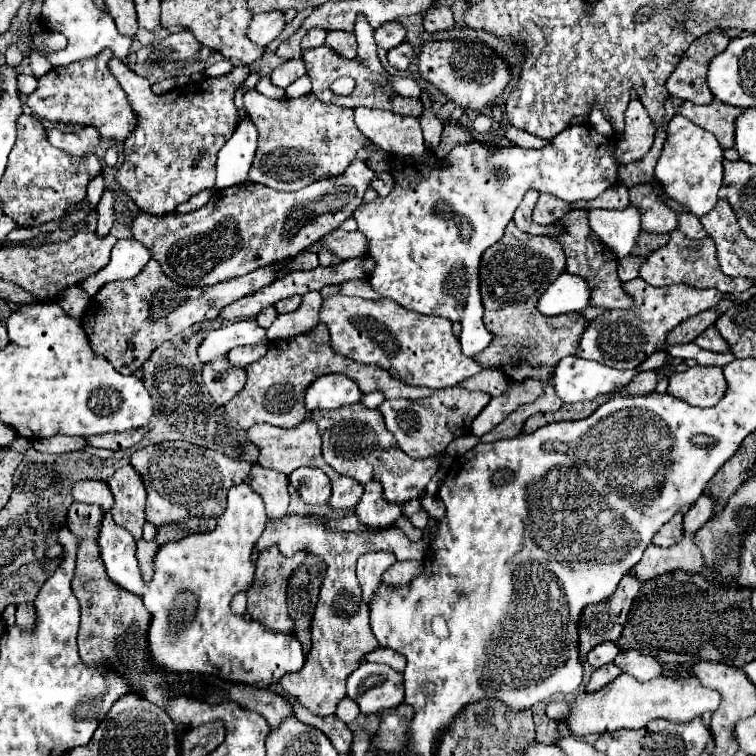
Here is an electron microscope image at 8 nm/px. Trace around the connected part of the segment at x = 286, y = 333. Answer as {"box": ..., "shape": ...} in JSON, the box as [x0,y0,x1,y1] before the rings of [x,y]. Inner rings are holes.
{"box":[268,292,322,340],"shape":[[[308,292],[302,296],[302,304],[296,312],[280,314],[274,324],[268,328],[268,340],[274,338],[292,338],[298,334],[304,334],[308,330],[314,330],[316,324],[320,324],[320,308],[322,308],[322,296],[320,292]]]}

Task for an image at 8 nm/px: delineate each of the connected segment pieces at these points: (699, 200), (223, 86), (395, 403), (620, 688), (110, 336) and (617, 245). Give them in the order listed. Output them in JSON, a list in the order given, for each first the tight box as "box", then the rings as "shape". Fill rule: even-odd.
[{"box":[658,116,722,216],"shape":[[[674,116],[668,122],[668,138],[658,158],[658,180],[666,186],[666,190],[670,190],[668,196],[672,200],[686,206],[688,212],[702,216],[718,202],[718,190],[722,184],[722,160],[722,148],[710,132],[702,130],[690,120],[684,120],[682,116]]]},{"box":[110,58,248,216],"shape":[[[112,58],[110,70],[126,90],[128,102],[136,114],[136,126],[124,142],[124,164],[116,172],[116,180],[122,190],[138,204],[140,210],[158,216],[170,214],[178,204],[190,200],[194,194],[214,188],[216,154],[238,124],[234,94],[248,78],[248,68],[236,66],[224,76],[176,86],[160,96],[152,94],[146,78],[128,70],[118,58]]]},{"box":[380,388,490,458],"shape":[[[444,388],[434,392],[432,396],[424,400],[386,400],[380,404],[380,412],[386,420],[386,428],[400,438],[398,446],[410,456],[410,458],[428,458],[430,454],[440,454],[446,450],[446,446],[458,438],[468,434],[472,420],[484,410],[484,406],[490,402],[488,394],[484,392],[468,392],[460,388]],[[422,438],[432,438],[430,442]]]},{"box":[546,674,720,736],"shape":[[[620,674],[614,682],[608,682],[602,690],[582,692],[574,702],[550,702],[546,716],[556,722],[564,722],[574,736],[604,734],[616,730],[640,730],[654,718],[666,718],[672,722],[688,722],[704,712],[714,712],[720,704],[720,694],[698,682],[698,678],[652,678],[638,682],[628,674]]]},{"box":[82,260,282,374],"shape":[[[150,260],[138,276],[102,286],[82,316],[82,328],[94,354],[104,356],[120,374],[132,374],[142,368],[152,350],[162,342],[174,338],[196,322],[214,320],[224,306],[274,282],[280,266],[282,264],[266,266],[264,270],[254,270],[252,274],[232,278],[216,286],[182,288],[160,270],[156,260]]]},{"box":[590,206,640,258],"shape":[[[634,206],[624,210],[590,210],[590,228],[617,258],[631,252],[640,234],[640,212]],[[626,252],[626,254],[624,254]]]}]

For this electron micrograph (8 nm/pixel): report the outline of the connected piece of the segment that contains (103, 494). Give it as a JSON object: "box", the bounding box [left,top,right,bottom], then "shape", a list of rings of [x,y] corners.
{"box":[72,480,112,510],"shape":[[[80,480],[80,482],[74,482],[72,498],[76,502],[100,504],[104,510],[110,510],[110,506],[112,506],[112,492],[108,490],[108,484],[102,482],[102,480]]]}

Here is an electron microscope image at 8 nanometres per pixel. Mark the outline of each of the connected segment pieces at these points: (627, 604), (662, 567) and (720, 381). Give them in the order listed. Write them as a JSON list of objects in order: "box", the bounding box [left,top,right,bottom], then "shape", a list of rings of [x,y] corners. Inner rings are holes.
[{"box":[578,574,642,658],"shape":[[[626,574],[618,590],[600,604],[590,604],[582,610],[578,620],[578,652],[584,658],[594,646],[602,642],[616,642],[626,624],[628,612],[632,608],[634,598],[638,596],[642,584]]]},{"box":[630,536,704,582],"shape":[[[684,536],[682,542],[672,548],[662,548],[662,546],[650,544],[644,550],[644,558],[630,570],[630,574],[636,576],[640,582],[646,582],[660,574],[678,570],[678,568],[686,570],[686,572],[704,570],[702,554],[690,536]]]},{"box":[668,366,726,408],"shape":[[[694,366],[686,372],[676,372],[670,378],[668,394],[690,406],[710,408],[720,402],[726,392],[726,378],[718,366]]]}]

